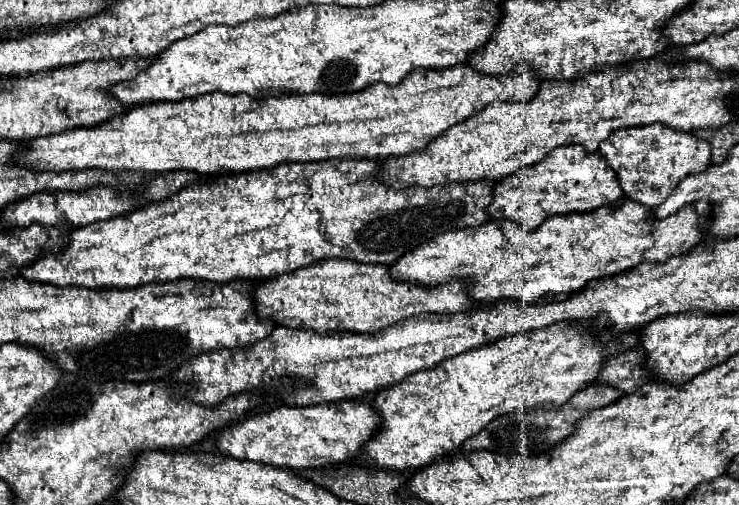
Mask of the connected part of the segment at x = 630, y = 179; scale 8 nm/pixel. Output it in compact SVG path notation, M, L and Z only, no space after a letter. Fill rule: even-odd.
M662 123L646 127L618 129L599 144L598 152L616 171L624 195L644 207L658 207L674 191L678 181L690 173L704 171L710 165L710 143L690 133L670 129Z

